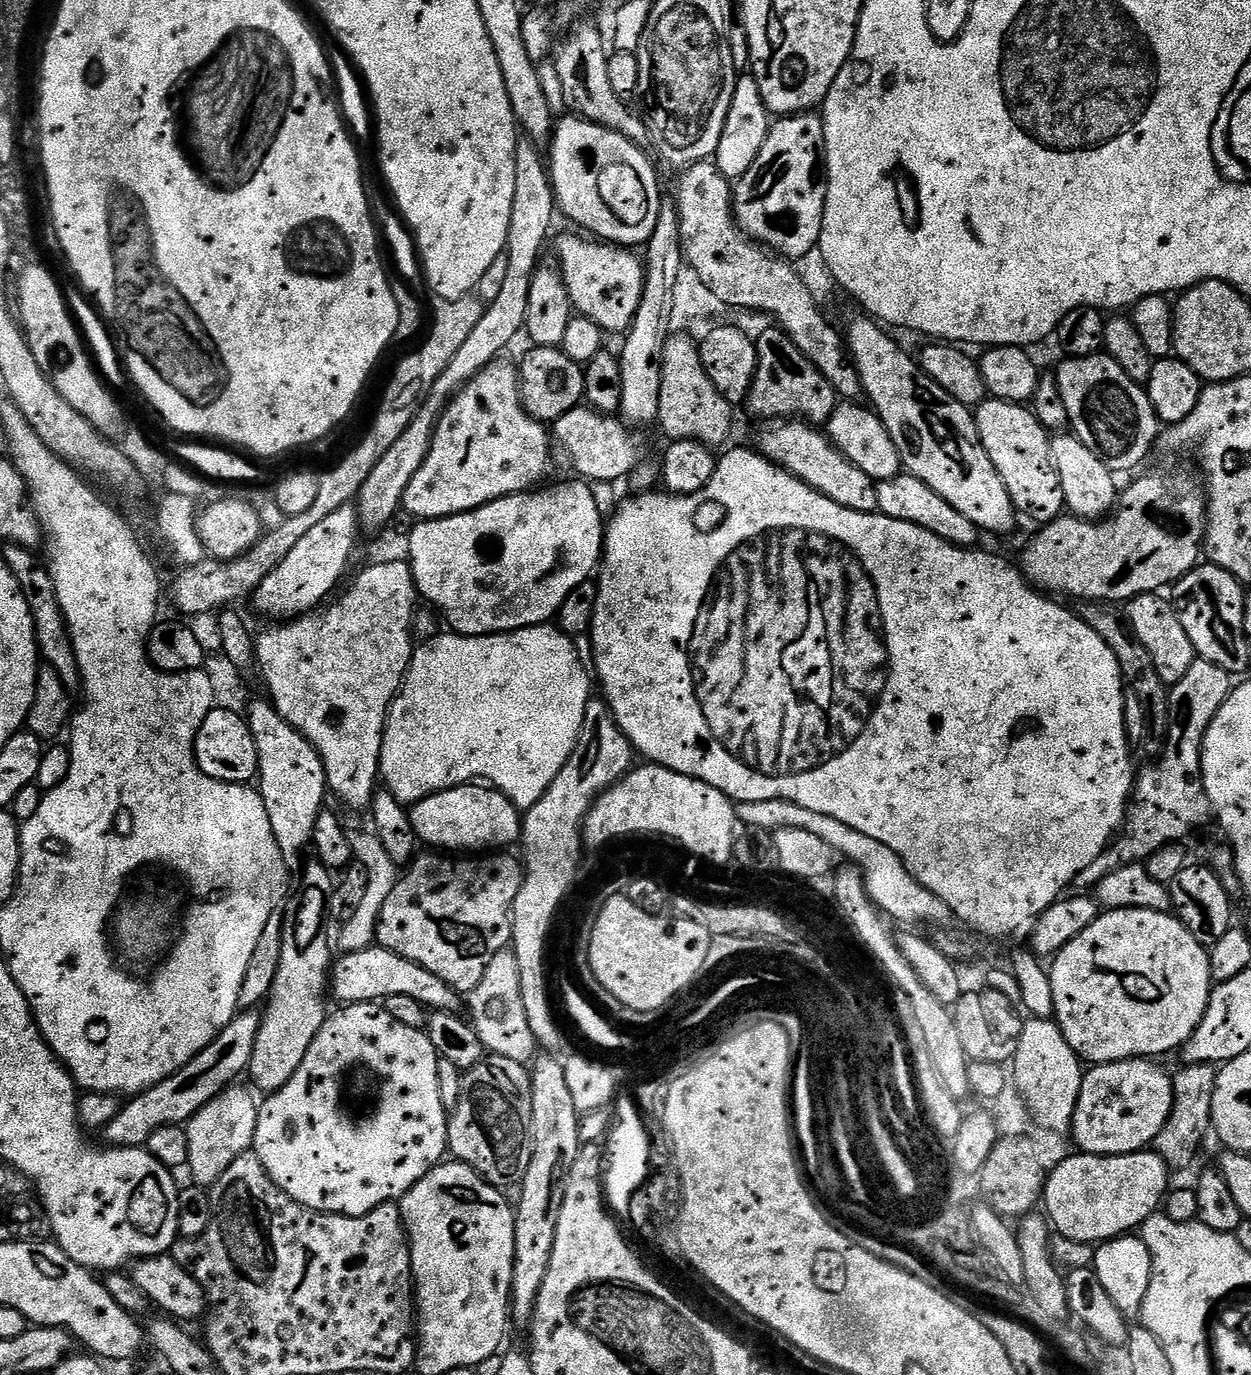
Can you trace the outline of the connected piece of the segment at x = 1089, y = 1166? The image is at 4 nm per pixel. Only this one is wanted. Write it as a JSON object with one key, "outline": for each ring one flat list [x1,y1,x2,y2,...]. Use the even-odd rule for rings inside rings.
{"outline":[[1155,1150,1131,1152,1125,1156,1075,1155,1066,1157,1053,1172,1051,1169,1044,1181,1042,1208,1045,1208,1043,1211,1057,1233,1073,1239,1074,1242,1096,1246,1103,1241,1113,1240,1139,1229,1149,1218,1157,1215,1170,1188,1170,1166]]}

